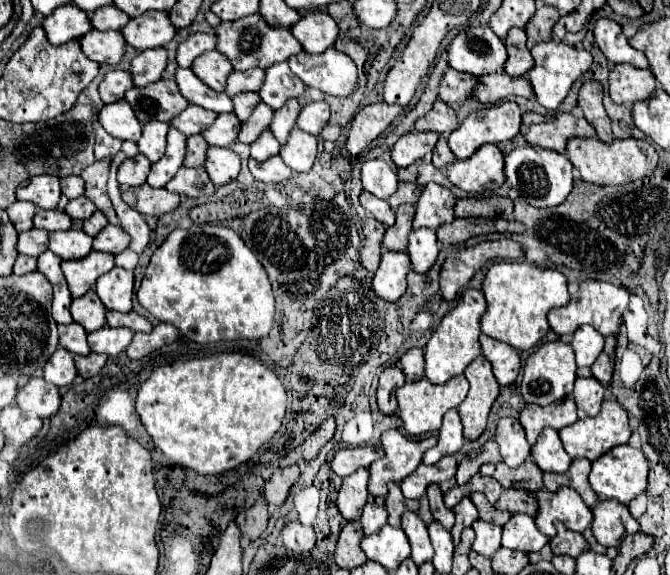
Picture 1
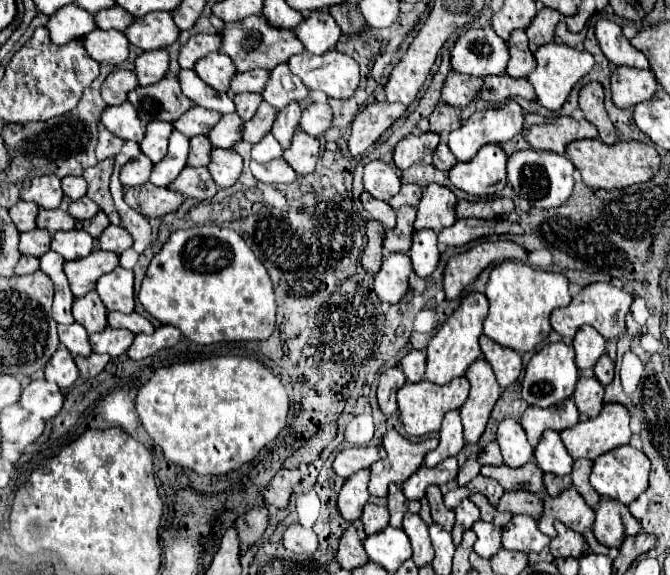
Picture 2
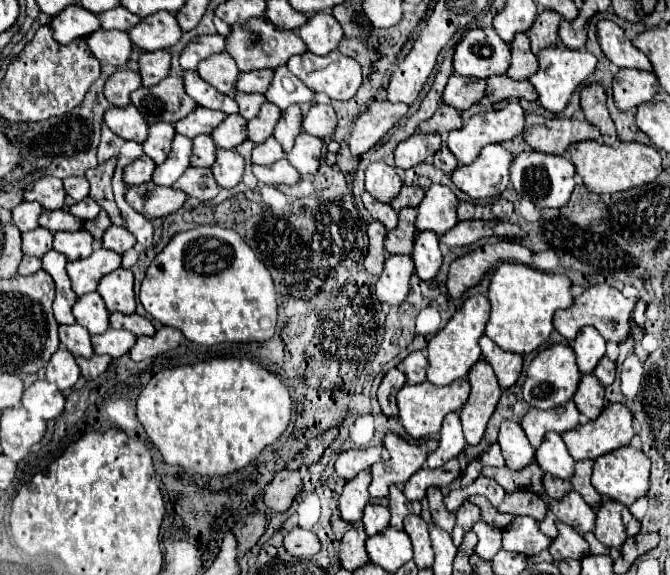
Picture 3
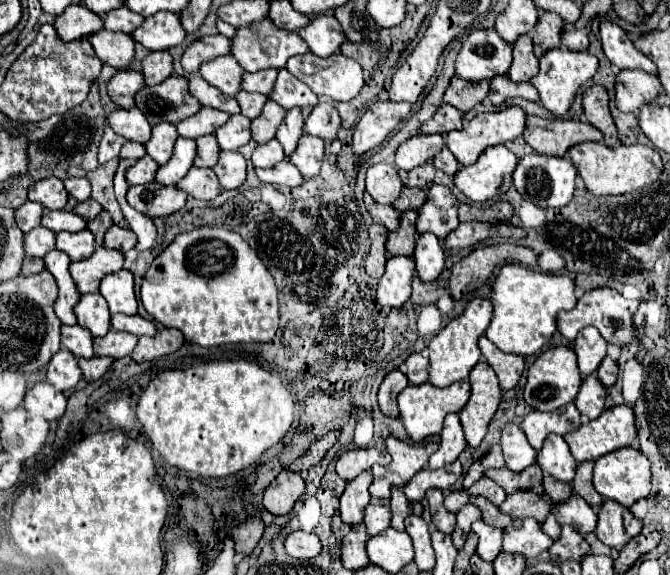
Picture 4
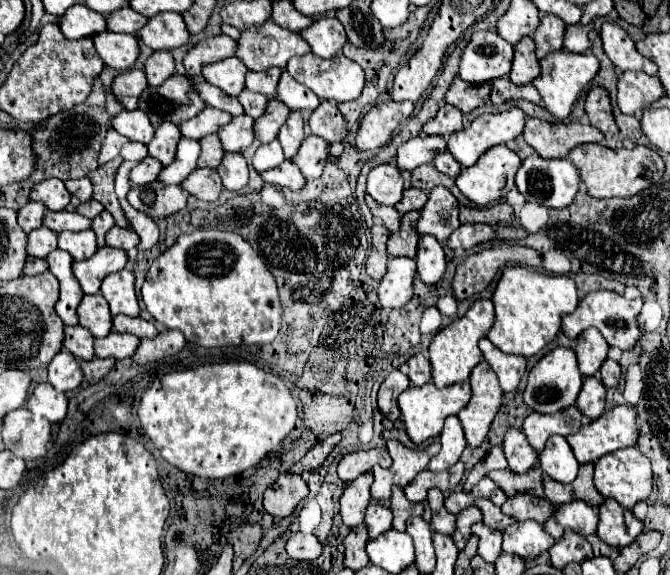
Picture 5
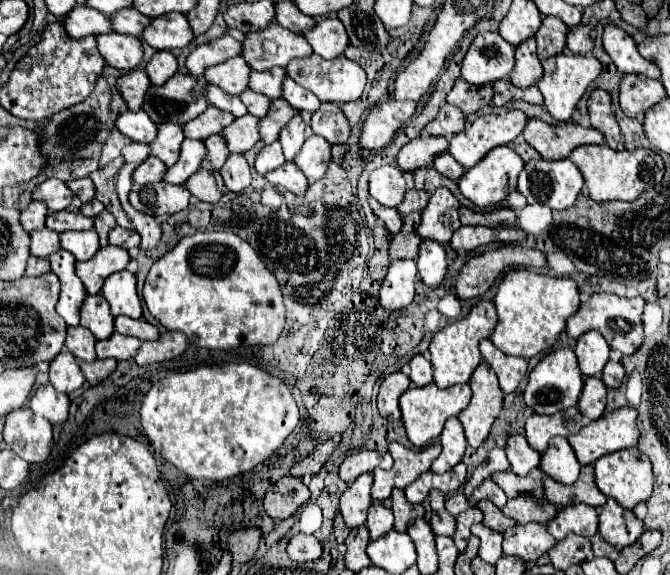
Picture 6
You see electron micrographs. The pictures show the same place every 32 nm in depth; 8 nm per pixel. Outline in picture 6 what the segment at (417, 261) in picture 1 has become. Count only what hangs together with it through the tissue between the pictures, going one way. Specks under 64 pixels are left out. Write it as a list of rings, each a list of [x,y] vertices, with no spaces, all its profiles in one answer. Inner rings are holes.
[[[422,240],[420,244],[420,256],[418,256],[418,276],[420,280],[430,286],[438,288],[446,276],[448,262],[446,262],[446,250],[434,240]]]

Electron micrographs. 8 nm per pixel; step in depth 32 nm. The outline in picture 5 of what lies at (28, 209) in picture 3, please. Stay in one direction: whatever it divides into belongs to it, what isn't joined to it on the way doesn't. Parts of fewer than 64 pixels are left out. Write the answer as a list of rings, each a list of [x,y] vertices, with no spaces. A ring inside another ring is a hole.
[[[28,202],[22,210],[18,210],[18,224],[24,232],[32,232],[34,228],[40,228],[44,222],[44,204],[40,202]]]

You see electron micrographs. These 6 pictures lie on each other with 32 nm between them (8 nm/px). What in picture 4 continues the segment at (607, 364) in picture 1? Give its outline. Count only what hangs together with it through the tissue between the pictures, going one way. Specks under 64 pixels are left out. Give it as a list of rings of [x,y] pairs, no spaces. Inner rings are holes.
[[[606,356],[604,362],[602,362],[600,368],[598,368],[598,378],[600,378],[600,382],[602,382],[606,388],[610,388],[610,386],[616,384],[616,380],[618,380],[618,372],[620,372],[618,364],[616,364],[612,358]]]

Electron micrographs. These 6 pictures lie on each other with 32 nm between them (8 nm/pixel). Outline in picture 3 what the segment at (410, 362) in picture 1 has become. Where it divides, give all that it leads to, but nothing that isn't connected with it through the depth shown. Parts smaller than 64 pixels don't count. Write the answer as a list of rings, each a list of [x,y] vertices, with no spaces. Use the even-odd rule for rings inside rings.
[[[412,352],[410,356],[404,358],[404,374],[408,378],[410,384],[420,384],[426,382],[426,368],[428,368],[428,360],[424,356],[424,352]]]

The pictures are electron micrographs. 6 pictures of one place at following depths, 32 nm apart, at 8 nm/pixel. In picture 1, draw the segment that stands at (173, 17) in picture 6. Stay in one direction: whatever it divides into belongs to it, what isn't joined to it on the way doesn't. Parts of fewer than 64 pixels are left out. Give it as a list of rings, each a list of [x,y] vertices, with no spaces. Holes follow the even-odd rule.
[[[146,12],[144,16],[132,18],[122,28],[122,36],[126,44],[138,50],[150,50],[172,42],[176,36],[176,28],[172,28],[166,12]]]

